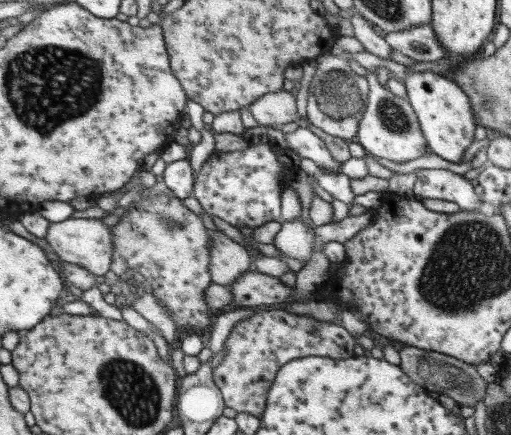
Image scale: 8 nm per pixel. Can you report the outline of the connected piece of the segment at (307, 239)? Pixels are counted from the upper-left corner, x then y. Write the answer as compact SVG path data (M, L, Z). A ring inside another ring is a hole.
M302 219L283 222L282 231L274 243L287 257L306 263L314 249L314 231L304 225Z

